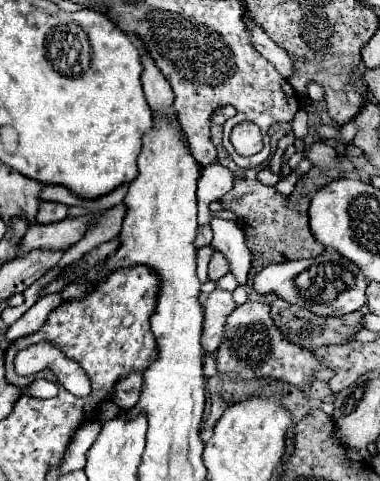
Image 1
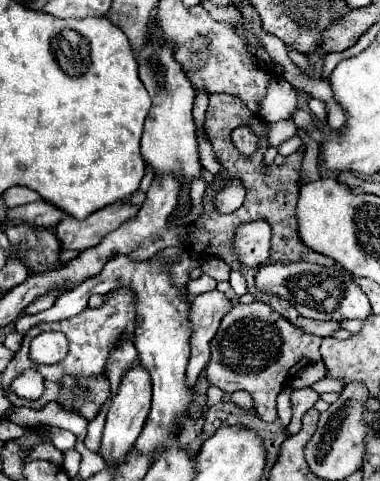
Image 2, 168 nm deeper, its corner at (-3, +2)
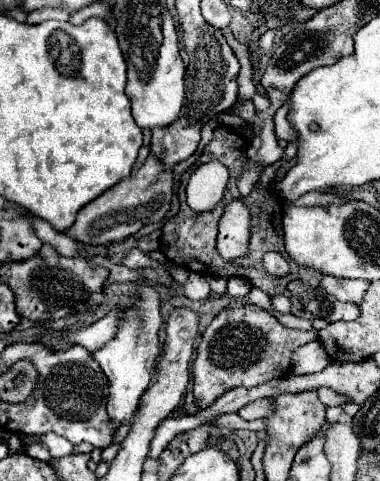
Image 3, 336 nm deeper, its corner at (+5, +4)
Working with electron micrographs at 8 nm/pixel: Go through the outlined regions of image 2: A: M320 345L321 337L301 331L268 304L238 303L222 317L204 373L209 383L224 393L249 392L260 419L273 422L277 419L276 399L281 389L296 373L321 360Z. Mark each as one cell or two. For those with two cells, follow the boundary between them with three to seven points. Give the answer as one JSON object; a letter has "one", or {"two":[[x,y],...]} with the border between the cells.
{"A":"one"}

